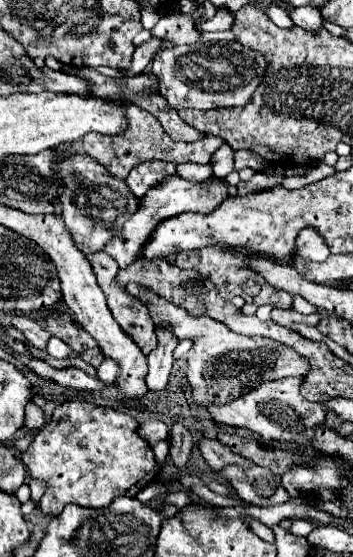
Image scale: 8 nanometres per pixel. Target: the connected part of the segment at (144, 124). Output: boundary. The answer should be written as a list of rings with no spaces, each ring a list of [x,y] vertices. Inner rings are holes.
[[[125,104],[125,114],[129,114],[129,126],[115,136],[105,136],[105,134],[97,134],[97,132],[89,132],[83,138],[83,148],[89,156],[93,156],[97,162],[105,164],[109,168],[109,172],[115,178],[125,180],[129,176],[129,170],[133,170],[133,166],[147,162],[147,160],[163,160],[163,162],[173,162],[173,164],[181,164],[181,162],[199,162],[199,164],[207,164],[211,160],[211,154],[225,144],[223,138],[219,136],[207,136],[199,142],[173,142],[169,138],[169,134],[161,128],[159,120],[149,114],[147,110],[135,106],[135,104]]]

